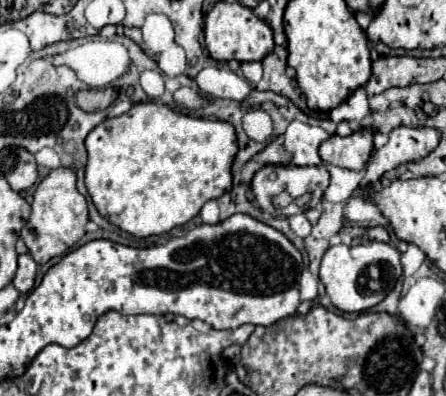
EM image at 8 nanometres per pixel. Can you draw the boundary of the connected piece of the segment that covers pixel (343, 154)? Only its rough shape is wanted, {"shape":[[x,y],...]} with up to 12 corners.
{"shape":[[374,131],[332,135],[324,163],[360,171],[374,151]]}

